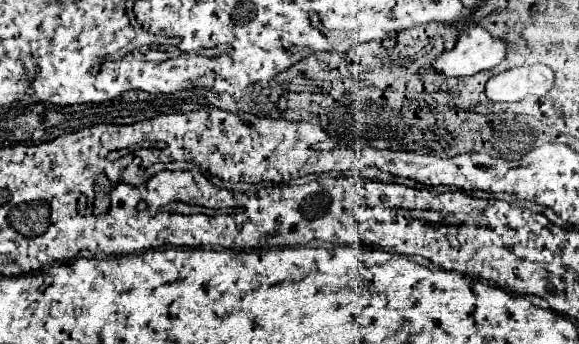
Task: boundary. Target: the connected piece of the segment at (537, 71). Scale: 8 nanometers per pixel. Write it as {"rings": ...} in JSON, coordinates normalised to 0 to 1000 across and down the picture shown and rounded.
{"rings":[[[940,186],[881,198],[839,244],[839,279],[853,297],[895,297],[908,279],[943,279],[957,250],[957,209]]]}

